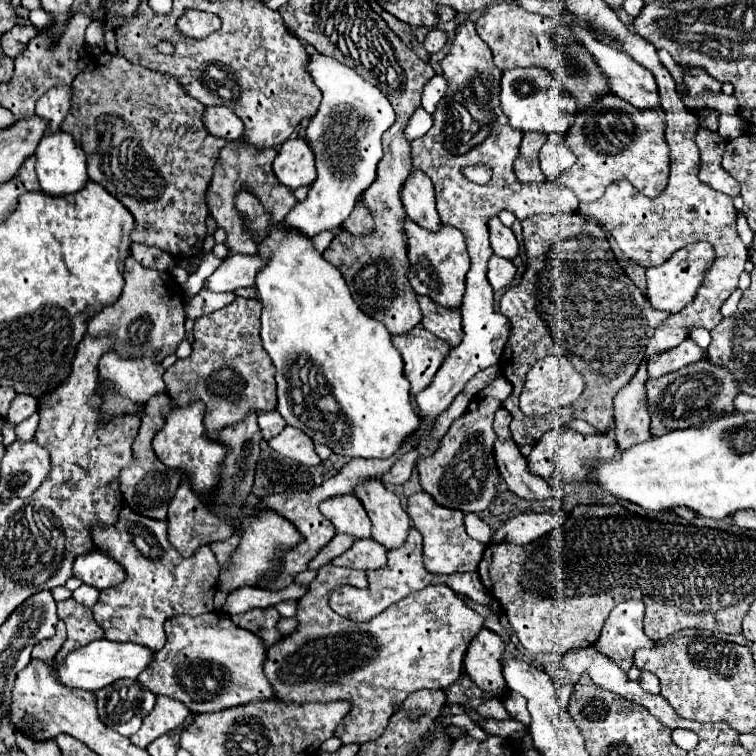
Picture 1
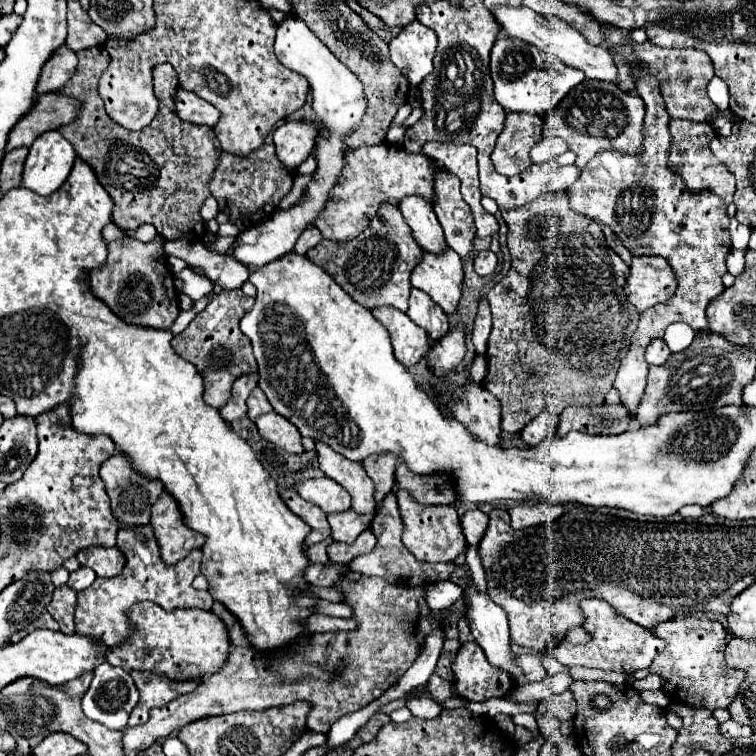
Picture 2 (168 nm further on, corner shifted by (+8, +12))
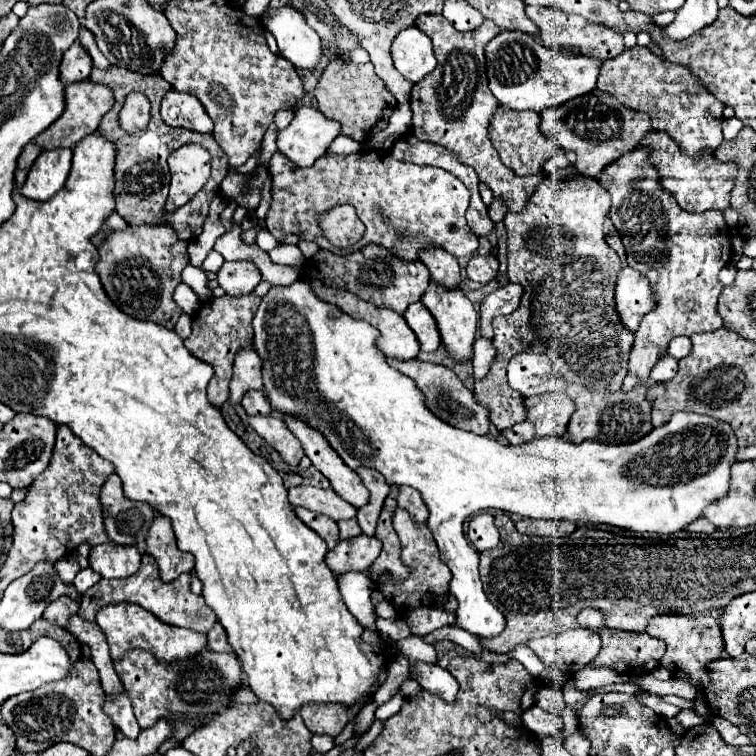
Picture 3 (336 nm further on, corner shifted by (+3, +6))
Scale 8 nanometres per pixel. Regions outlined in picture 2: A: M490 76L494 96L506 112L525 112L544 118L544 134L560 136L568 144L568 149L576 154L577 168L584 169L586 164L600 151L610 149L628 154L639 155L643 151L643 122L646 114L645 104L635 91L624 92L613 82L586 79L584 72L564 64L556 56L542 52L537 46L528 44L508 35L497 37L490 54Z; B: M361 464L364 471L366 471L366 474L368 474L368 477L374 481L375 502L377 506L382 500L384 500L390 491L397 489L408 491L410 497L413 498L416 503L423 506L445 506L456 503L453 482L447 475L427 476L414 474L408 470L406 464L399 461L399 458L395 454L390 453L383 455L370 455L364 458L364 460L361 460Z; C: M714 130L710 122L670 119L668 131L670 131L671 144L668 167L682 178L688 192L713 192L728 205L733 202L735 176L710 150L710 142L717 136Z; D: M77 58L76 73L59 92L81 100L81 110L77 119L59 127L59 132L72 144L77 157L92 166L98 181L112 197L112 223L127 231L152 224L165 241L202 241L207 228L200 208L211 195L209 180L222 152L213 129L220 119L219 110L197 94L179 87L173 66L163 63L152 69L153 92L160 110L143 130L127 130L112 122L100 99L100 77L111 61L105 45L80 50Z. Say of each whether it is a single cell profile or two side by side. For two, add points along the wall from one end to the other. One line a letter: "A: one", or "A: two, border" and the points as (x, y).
A: two, border (585, 79), (578, 83), (546, 116)
B: two, border (399, 461), (394, 468), (395, 489)
C: one
D: two, border (179, 87), (173, 95), (175, 113), (185, 121), (208, 125), (212, 128)

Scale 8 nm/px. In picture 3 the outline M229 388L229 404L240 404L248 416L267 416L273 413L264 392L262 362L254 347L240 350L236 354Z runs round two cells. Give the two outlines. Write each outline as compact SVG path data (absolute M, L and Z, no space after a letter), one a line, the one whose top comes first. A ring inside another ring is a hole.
M254 347L240 350L233 363L233 376L230 388L229 404L240 404L246 393L251 390L264 390L262 381L262 362Z
M251 390L246 393L240 402L240 406L245 409L248 416L267 416L273 413L264 390Z

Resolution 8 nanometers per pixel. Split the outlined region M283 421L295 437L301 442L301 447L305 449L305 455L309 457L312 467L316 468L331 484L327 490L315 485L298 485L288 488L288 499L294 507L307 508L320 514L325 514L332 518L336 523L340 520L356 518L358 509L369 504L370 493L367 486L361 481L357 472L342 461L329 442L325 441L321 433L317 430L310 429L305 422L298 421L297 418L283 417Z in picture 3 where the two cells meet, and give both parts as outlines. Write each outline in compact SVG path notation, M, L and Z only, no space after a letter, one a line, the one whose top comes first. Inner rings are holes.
M283 417L283 421L301 442L305 455L313 464L312 467L330 482L332 490L355 508L369 504L369 489L363 484L359 474L342 461L321 433L310 429L309 425L297 418Z
M298 485L288 488L288 499L294 507L325 514L336 523L356 518L358 512L358 508L343 500L332 488L325 490L315 485Z

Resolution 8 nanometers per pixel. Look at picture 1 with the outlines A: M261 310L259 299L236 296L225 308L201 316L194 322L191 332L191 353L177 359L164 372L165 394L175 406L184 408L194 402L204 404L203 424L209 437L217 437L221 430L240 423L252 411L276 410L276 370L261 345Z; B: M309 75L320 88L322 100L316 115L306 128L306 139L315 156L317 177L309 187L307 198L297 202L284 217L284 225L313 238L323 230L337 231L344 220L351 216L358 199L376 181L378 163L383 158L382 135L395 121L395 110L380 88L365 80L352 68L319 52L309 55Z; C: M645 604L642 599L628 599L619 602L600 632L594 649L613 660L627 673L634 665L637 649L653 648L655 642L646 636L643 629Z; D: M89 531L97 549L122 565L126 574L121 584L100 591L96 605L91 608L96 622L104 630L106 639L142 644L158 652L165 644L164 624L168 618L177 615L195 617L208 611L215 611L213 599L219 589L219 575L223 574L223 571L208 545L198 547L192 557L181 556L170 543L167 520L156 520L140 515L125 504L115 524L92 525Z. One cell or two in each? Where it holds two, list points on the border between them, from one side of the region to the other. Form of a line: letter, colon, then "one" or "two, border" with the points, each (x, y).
A: one
B: one
C: one
D: one

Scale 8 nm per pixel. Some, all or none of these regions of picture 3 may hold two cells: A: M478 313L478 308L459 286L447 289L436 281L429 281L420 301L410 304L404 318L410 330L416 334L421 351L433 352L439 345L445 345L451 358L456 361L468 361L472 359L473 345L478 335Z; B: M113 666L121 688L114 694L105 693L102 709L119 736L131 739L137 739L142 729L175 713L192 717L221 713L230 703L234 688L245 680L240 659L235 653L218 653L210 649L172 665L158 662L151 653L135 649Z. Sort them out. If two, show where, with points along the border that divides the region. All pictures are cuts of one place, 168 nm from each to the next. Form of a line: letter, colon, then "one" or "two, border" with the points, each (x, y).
A: two, border (420, 300), (436, 322), (442, 344)
B: two, border (121, 688), (125, 688), (131, 696), (134, 717), (142, 728)

